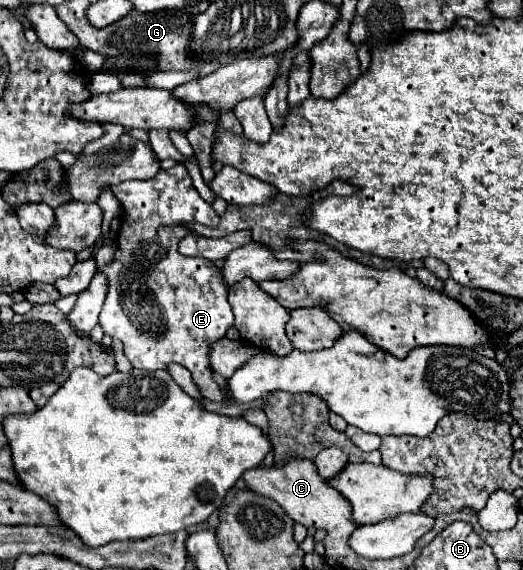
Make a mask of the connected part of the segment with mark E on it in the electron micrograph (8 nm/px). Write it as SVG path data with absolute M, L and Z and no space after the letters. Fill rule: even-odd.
M176 164L170 170L160 170L158 176L150 180L126 180L112 186L112 192L120 200L124 214L118 232L118 250L114 260L102 270L110 286L104 308L100 312L100 326L104 328L104 334L122 340L124 354L134 368L158 370L166 368L168 362L178 362L192 372L192 378L198 384L202 396L214 402L222 402L224 392L212 380L208 366L208 346L222 338L234 324L234 314L226 300L228 288L222 278L222 270L216 268L212 260L190 258L178 252L180 240L192 232L188 226L190 222L214 228L220 224L220 216L208 202L198 196L196 188L192 186L192 178L182 164Z

